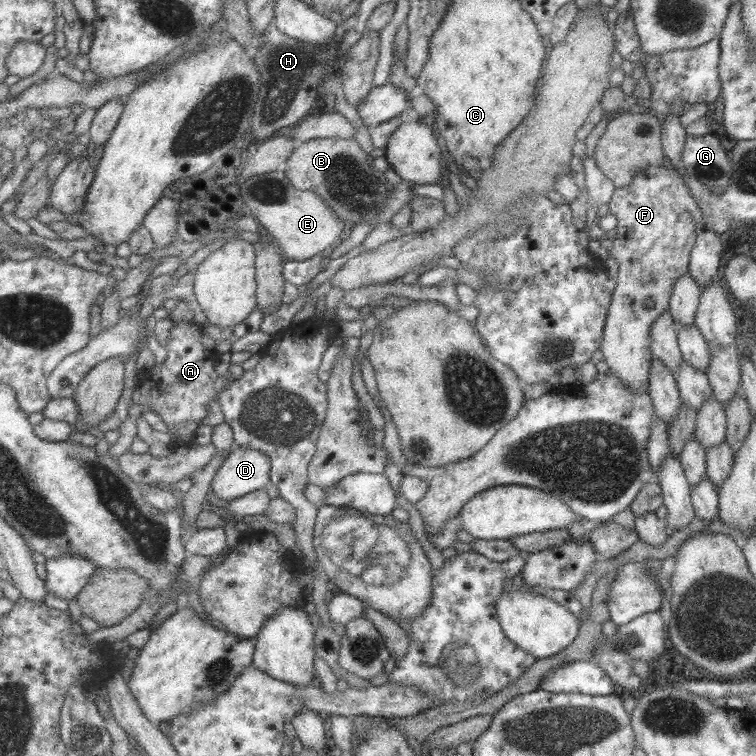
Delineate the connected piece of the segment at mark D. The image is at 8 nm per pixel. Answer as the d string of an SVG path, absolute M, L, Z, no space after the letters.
M236 447L213 482L213 491L229 503L256 490L263 490L272 482L273 461L268 454L258 449Z

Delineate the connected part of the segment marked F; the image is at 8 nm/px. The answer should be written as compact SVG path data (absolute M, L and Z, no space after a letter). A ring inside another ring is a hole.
M668 164L648 166L638 172L630 184L615 188L609 211L618 221L610 256L620 267L608 306L601 351L612 374L632 392L642 392L649 388L653 360L650 327L654 319L669 309L676 279L689 273L690 255L698 238L702 211L696 197L688 191L684 177ZM684 211L692 214L691 222L680 222L680 213ZM646 276L650 282L644 281ZM646 300L652 300L654 305L646 307Z

